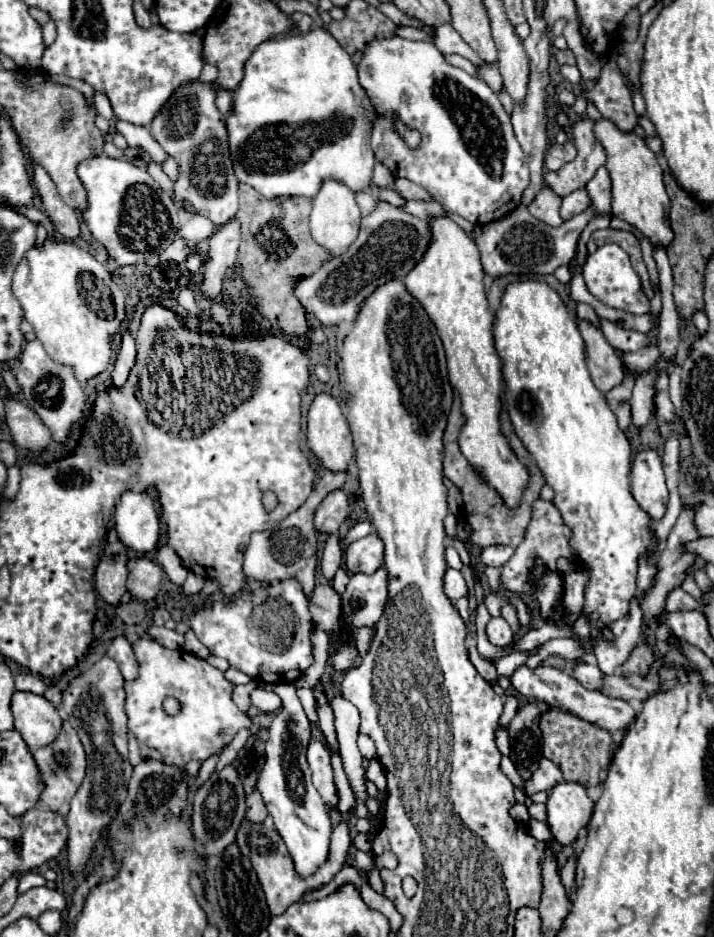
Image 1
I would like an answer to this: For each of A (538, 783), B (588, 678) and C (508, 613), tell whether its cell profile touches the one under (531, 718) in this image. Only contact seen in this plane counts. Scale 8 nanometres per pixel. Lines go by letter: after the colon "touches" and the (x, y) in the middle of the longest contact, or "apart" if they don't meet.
A: touches (535, 771)
B: apart
C: apart

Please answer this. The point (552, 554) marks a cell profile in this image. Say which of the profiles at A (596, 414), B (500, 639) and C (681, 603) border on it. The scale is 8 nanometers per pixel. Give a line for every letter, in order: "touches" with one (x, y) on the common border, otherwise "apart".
A: touches (568, 527)
B: apart
C: apart

